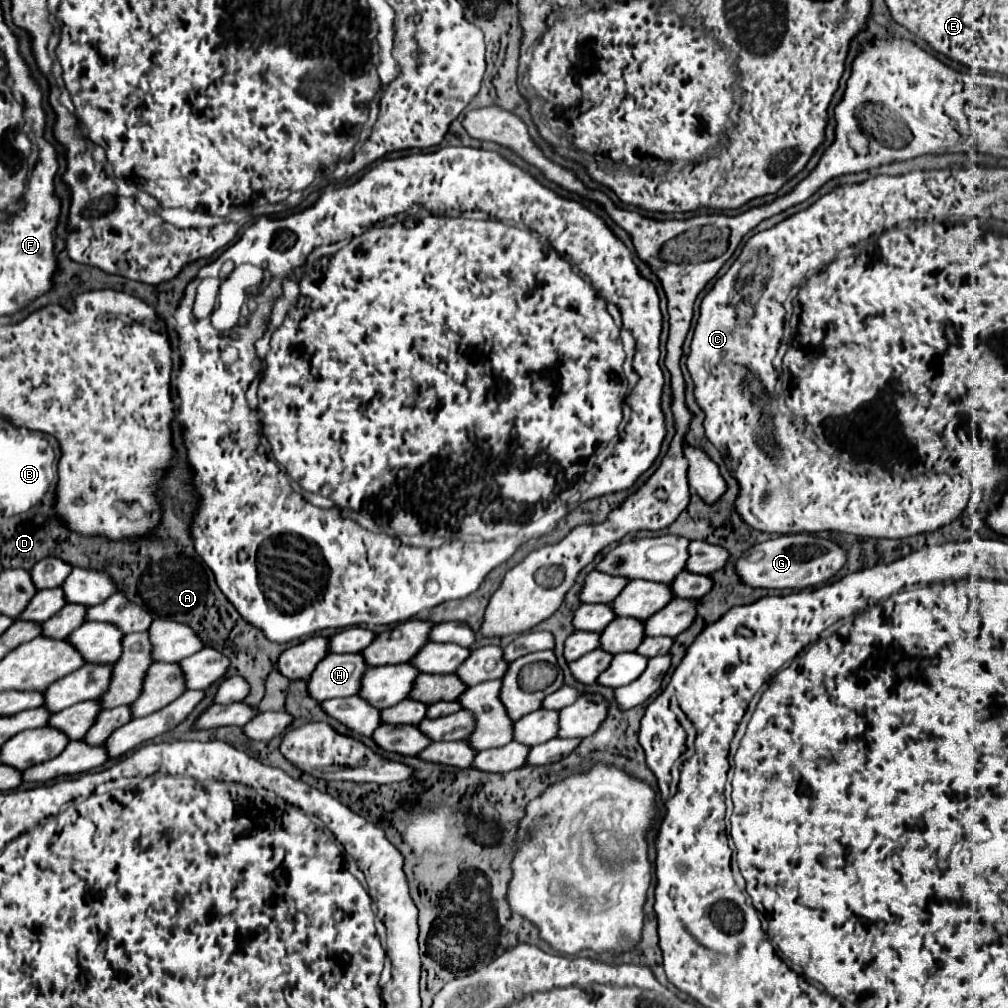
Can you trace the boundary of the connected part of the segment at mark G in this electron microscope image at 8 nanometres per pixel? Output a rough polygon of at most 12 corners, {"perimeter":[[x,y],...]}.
{"perimeter":[[814,534],[750,546],[742,584],[792,588],[830,580],[846,552]]}

